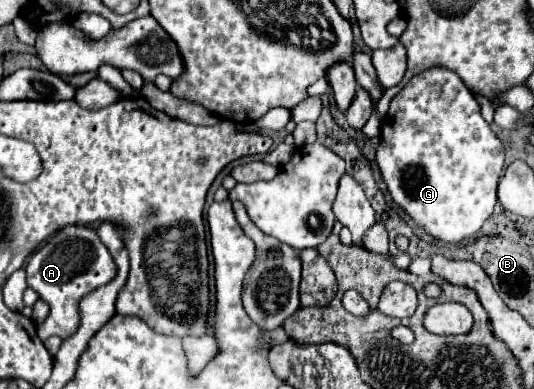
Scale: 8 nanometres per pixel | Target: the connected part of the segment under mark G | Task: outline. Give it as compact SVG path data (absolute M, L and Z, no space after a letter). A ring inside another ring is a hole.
M435 66L413 76L391 100L385 126L381 124L381 144L377 164L387 182L391 198L431 236L459 244L477 234L497 204L497 182L501 178L505 150L491 126L483 120L479 102L463 80L449 68Z

